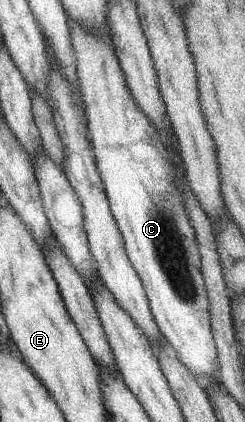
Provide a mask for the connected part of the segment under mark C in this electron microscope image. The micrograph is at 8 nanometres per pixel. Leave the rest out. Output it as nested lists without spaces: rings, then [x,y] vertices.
[[[69,20],[71,45],[77,59],[77,79],[81,97],[85,103],[86,125],[96,167],[104,183],[111,215],[121,233],[127,258],[142,282],[151,316],[163,339],[177,353],[178,359],[196,376],[198,383],[207,388],[221,386],[216,377],[214,362],[217,358],[216,344],[210,325],[209,301],[201,272],[202,258],[196,234],[188,219],[184,201],[178,192],[178,183],[173,179],[173,165],[169,151],[157,131],[157,127],[135,105],[125,75],[115,57],[108,35],[97,35],[85,29],[81,23]]]

